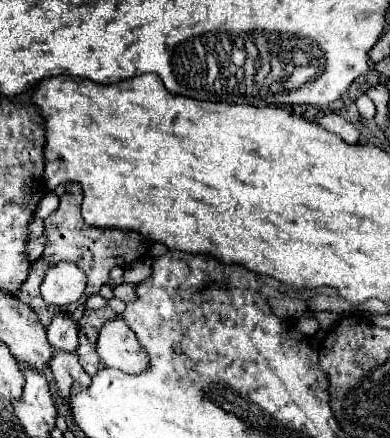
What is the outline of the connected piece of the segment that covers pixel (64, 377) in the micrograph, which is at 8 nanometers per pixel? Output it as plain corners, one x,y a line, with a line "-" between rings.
56,350
52,360
48,362
54,380
58,384
58,390
62,394
64,400
68,400
68,388
72,382
78,382
80,386
90,384
90,376
82,370
82,366
78,364
78,354
76,352
64,352
64,350

